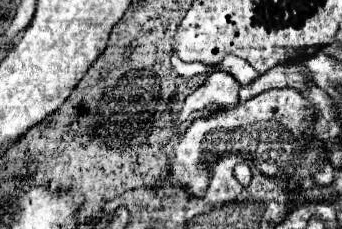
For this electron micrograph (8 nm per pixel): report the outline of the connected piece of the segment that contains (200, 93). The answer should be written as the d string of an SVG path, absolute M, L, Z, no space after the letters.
M223 71L211 73L211 77L199 89L195 89L191 95L187 95L185 105L183 105L175 125L185 121L189 117L189 113L199 111L199 109L203 109L203 107L207 107L211 103L225 105L225 107L227 105L237 105L239 103L239 97L237 97L239 87L241 85L237 83L237 79L233 75L223 73Z

